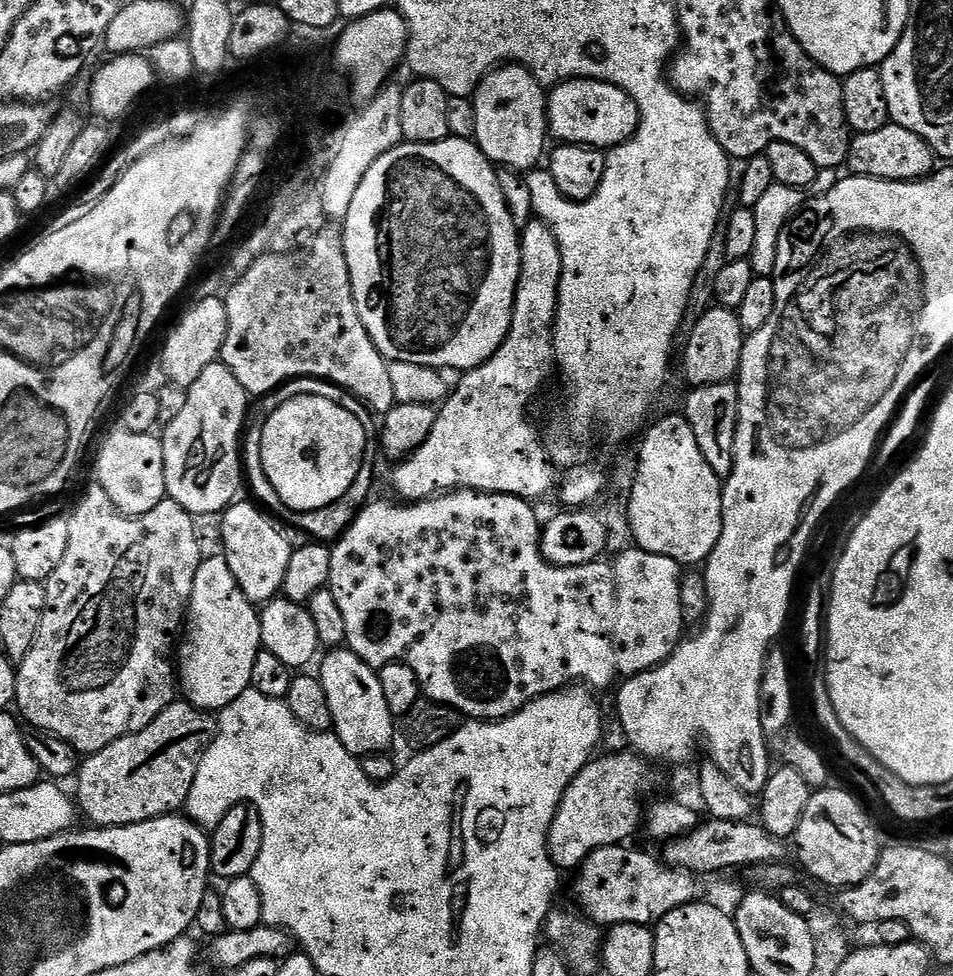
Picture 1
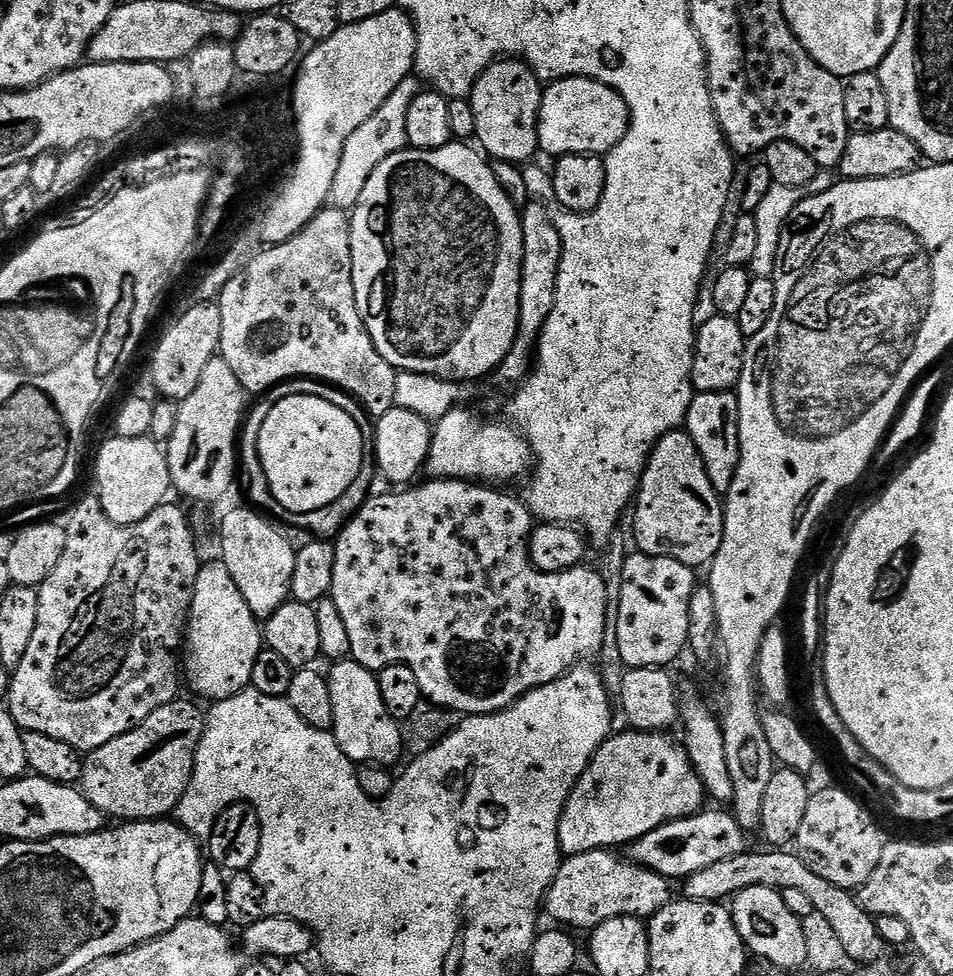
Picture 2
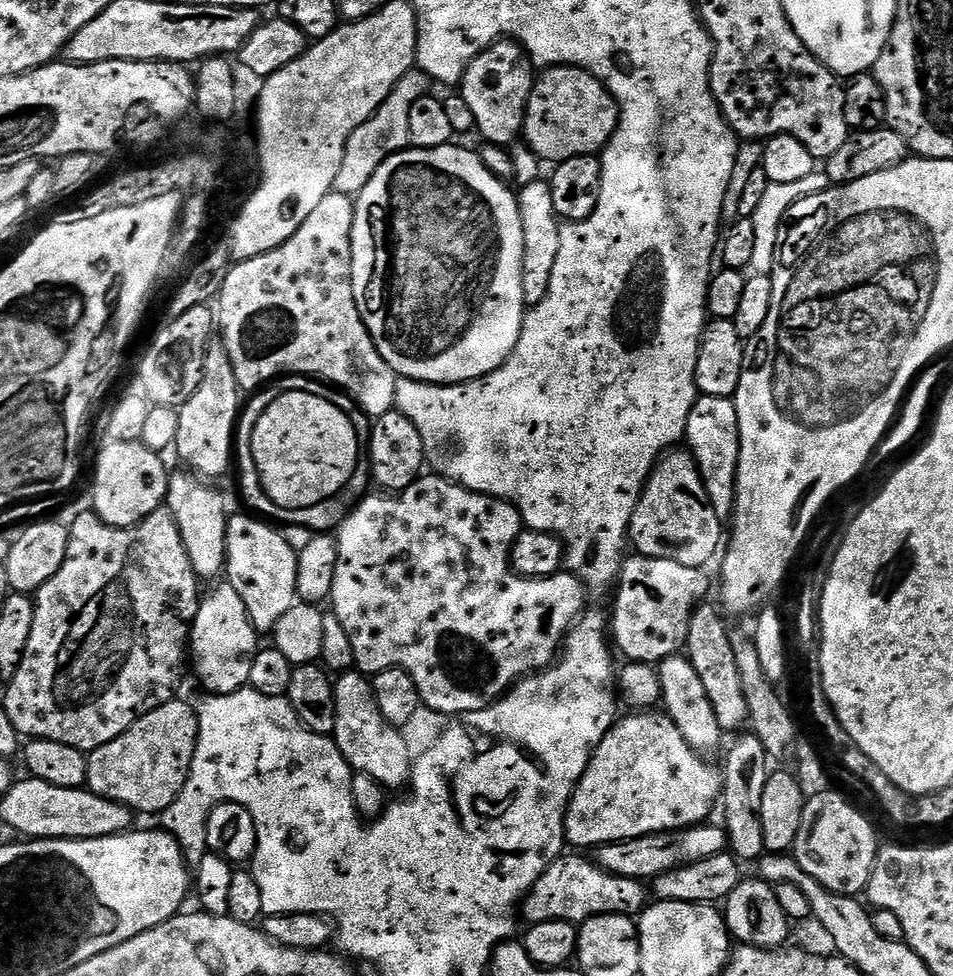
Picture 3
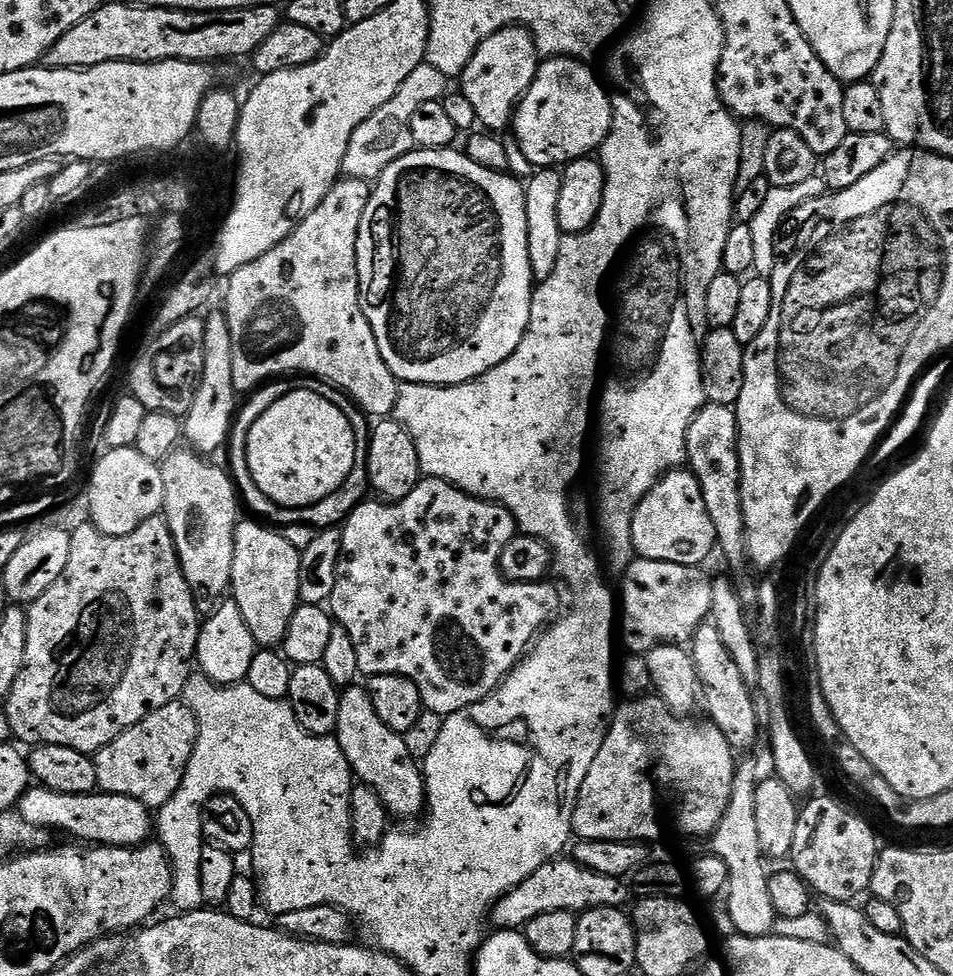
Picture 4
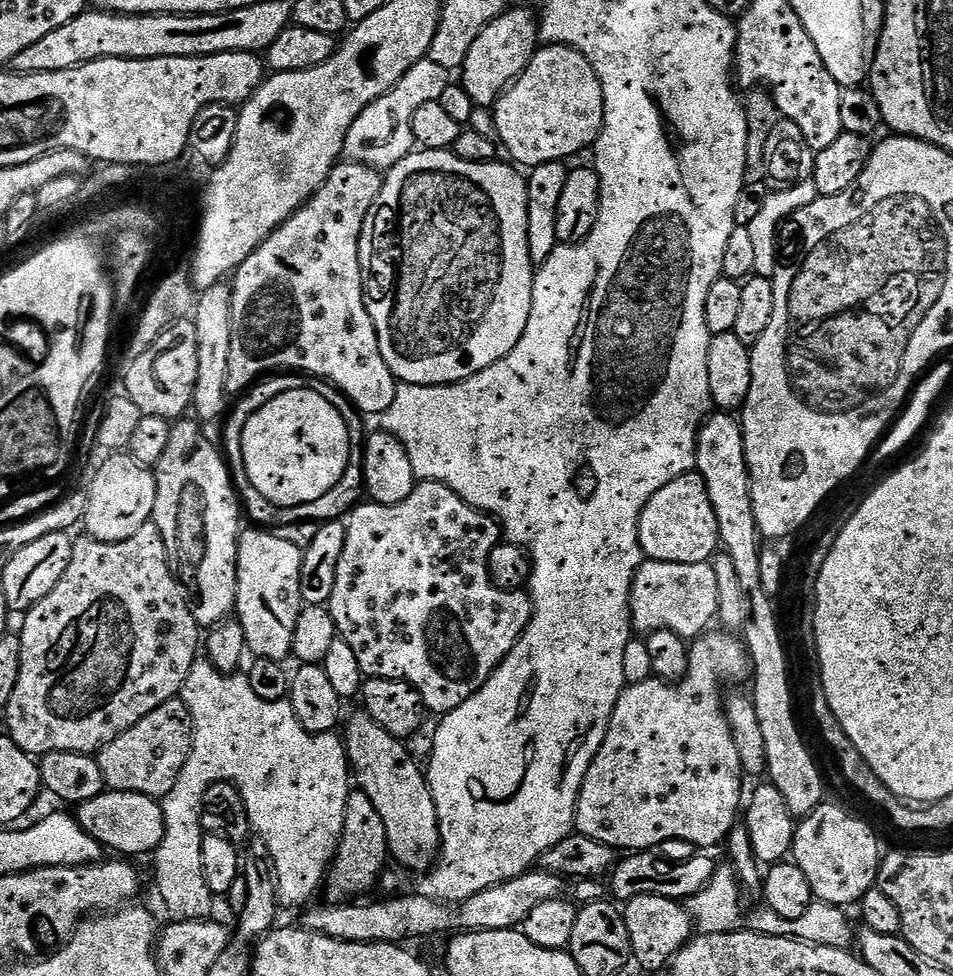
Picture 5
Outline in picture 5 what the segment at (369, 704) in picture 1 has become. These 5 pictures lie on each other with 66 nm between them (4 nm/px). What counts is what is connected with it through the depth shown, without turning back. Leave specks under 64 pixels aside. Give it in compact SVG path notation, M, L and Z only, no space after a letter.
M359 715L349 722L348 729L346 724L342 732L344 751L355 783L356 780L360 783L357 784L359 791L370 794L370 802L374 802L378 814L382 814L382 822L386 822L391 859L419 874L427 873L438 859L440 823L425 769L409 754L401 737L382 730L374 718Z

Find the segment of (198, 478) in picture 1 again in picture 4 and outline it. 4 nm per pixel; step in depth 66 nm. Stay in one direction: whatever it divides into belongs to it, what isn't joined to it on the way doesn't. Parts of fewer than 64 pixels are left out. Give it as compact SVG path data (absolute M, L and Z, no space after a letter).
M223 311L211 312L207 313L209 316L204 320L204 369L200 375L200 384L196 387L196 397L182 424L183 439L201 454L212 454L208 452L216 452L220 447L221 451L225 447L238 408L238 393L234 386L234 342L230 342L228 317Z

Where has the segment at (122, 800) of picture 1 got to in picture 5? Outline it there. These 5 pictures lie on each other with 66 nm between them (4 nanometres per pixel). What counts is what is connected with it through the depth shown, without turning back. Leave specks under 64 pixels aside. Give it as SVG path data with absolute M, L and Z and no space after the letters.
M177 698L158 706L142 722L130 726L130 730L100 749L98 759L105 785L114 792L133 792L153 798L170 794L192 753L193 731L192 716L183 700Z

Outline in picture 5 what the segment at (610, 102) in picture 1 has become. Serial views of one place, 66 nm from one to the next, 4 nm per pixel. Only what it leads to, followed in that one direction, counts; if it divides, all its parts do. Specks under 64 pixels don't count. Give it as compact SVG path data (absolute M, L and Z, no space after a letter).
M550 44L537 47L534 58L523 74L509 84L496 101L495 112L495 135L503 151L505 148L517 165L525 164L525 169L531 170L551 160L571 161L571 156L578 155L583 148L591 149L595 145L600 138L600 131L604 128L604 91L598 74L582 53L564 44Z

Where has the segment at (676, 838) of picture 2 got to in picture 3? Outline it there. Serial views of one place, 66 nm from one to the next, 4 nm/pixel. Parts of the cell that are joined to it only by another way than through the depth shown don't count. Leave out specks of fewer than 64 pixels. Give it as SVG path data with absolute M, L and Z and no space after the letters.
M705 822L692 828L679 828L677 832L659 832L633 840L602 844L595 849L594 859L607 872L641 882L651 882L658 874L702 862L706 858L714 858L714 854L725 851L728 848L728 833L719 823L712 823Z

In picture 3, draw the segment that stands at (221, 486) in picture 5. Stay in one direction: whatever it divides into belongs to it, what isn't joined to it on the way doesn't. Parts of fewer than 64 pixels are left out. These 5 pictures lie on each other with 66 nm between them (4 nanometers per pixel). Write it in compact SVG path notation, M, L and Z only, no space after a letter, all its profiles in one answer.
M188 470L173 471L168 481L167 508L174 514L178 528L182 534L182 542L186 546L186 554L190 554L190 562L201 581L215 581L216 575L226 568L228 551L226 550L226 534L230 511L224 505L224 500L211 488L211 483Z

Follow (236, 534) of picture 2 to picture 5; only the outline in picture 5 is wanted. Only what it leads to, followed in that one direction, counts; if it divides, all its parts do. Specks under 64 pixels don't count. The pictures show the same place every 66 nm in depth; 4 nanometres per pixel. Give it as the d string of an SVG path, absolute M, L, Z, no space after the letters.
M252 526L249 532L248 529L241 531L236 555L234 616L246 634L247 651L253 657L284 662L292 656L294 626L298 626L302 607L300 571L303 557L302 549L276 538L272 530Z

